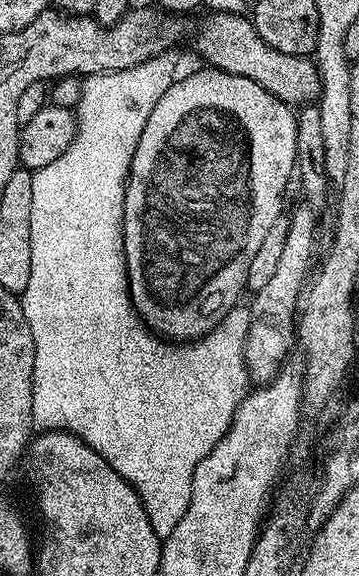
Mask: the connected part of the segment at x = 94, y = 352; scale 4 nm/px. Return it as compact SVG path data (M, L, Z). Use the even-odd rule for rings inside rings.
M164 50L160 52L159 55L146 60L143 64L136 64L133 68L117 70L116 72L96 72L94 76L88 76L83 80L83 89L81 90L81 96L77 105L75 141L69 146L69 150L65 150L65 154L61 154L61 158L57 158L57 162L49 162L49 166L43 168L43 176L47 176L47 180L39 180L39 184L33 184L33 214L31 215L33 266L29 270L29 286L25 286L25 290L21 293L23 313L29 322L29 330L33 334L33 346L35 347L35 361L33 362L34 427L39 430L62 430L64 432L69 432L71 435L76 436L78 440L86 442L97 454L101 454L101 458L105 458L105 462L109 462L109 466L113 466L113 470L117 470L117 474L121 474L121 478L125 478L125 482L129 482L129 486L133 486L133 490L141 498L141 502L145 506L145 514L149 518L153 530L161 538L173 534L173 529L177 527L177 522L181 522L181 518L185 518L185 510L189 510L189 502L191 501L193 474L197 470L201 458L205 458L209 454L209 450L213 450L213 446L217 446L217 442L221 442L221 438L226 434L229 430L229 426L233 422L233 414L239 409L239 403L247 396L249 391L249 377L247 374L247 363L245 362L245 342L249 338L249 322L251 321L250 307L236 306L229 310L229 314L225 314L225 318L217 327L215 327L215 329L204 334L202 338L190 342L164 342L156 333L152 332L151 329L147 327L144 321L140 320L138 312L136 312L134 306L131 305L131 291L127 288L127 263L123 258L123 195L125 194L125 186L127 185L127 174L131 171L131 159L137 148L137 142L141 138L141 130L145 130L145 122L149 122L149 114L153 114L153 106L157 106L157 102L161 102L161 94L165 94L165 90L169 90L169 86L175 83L177 79L177 73L175 73L175 60L169 53L170 51ZM55 176L67 176L67 180L63 180L63 184L67 184L67 188L55 188L55 184L59 184L59 180L55 180Z

